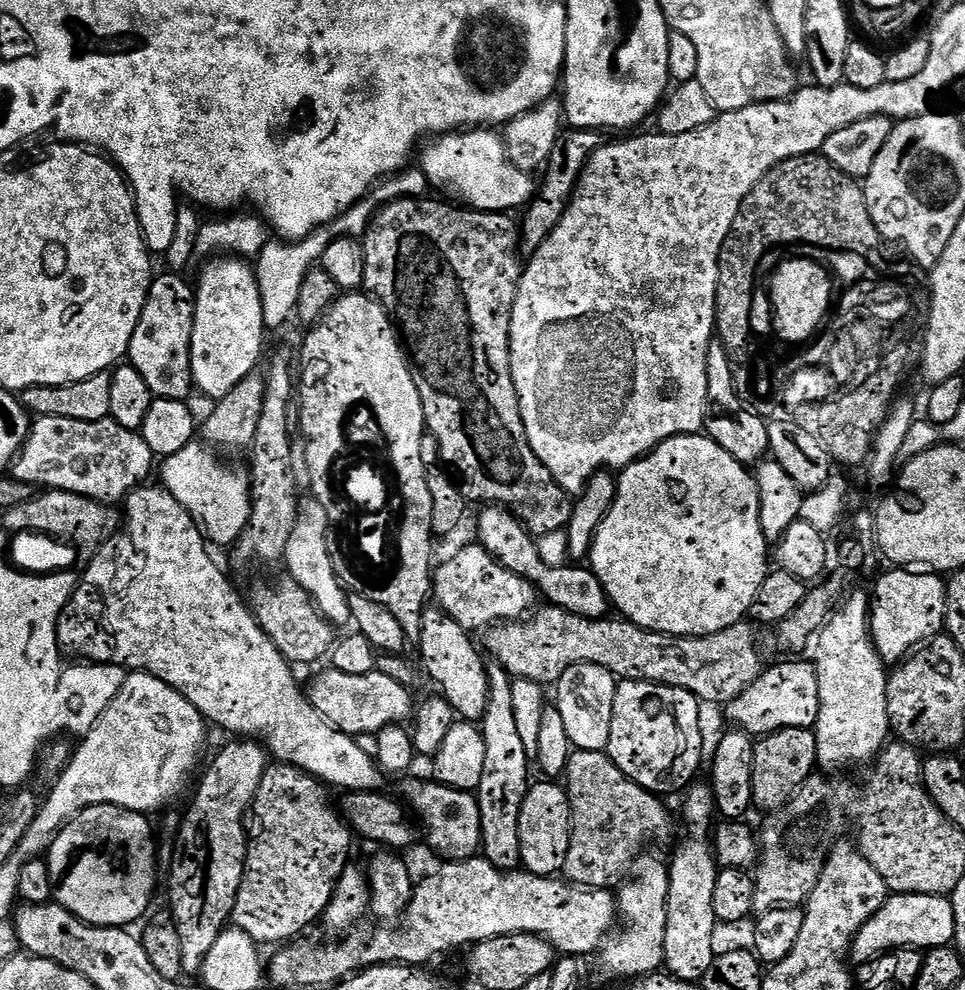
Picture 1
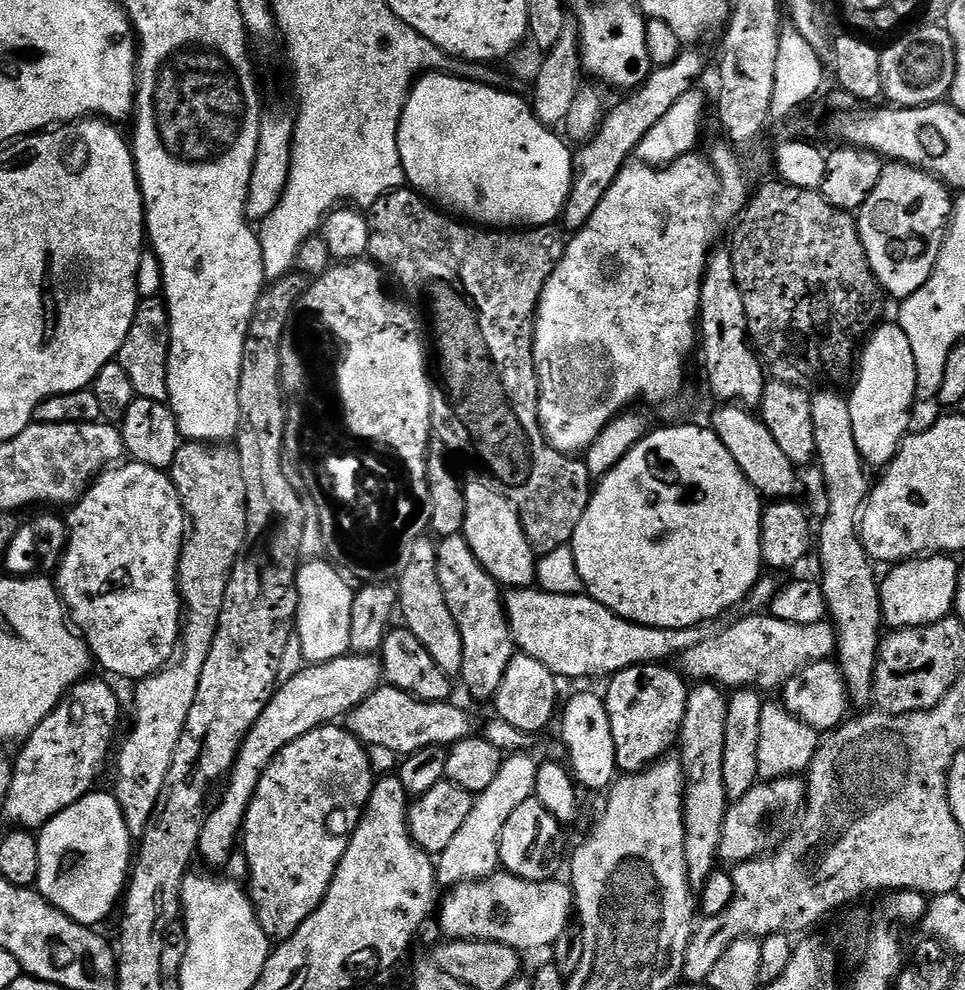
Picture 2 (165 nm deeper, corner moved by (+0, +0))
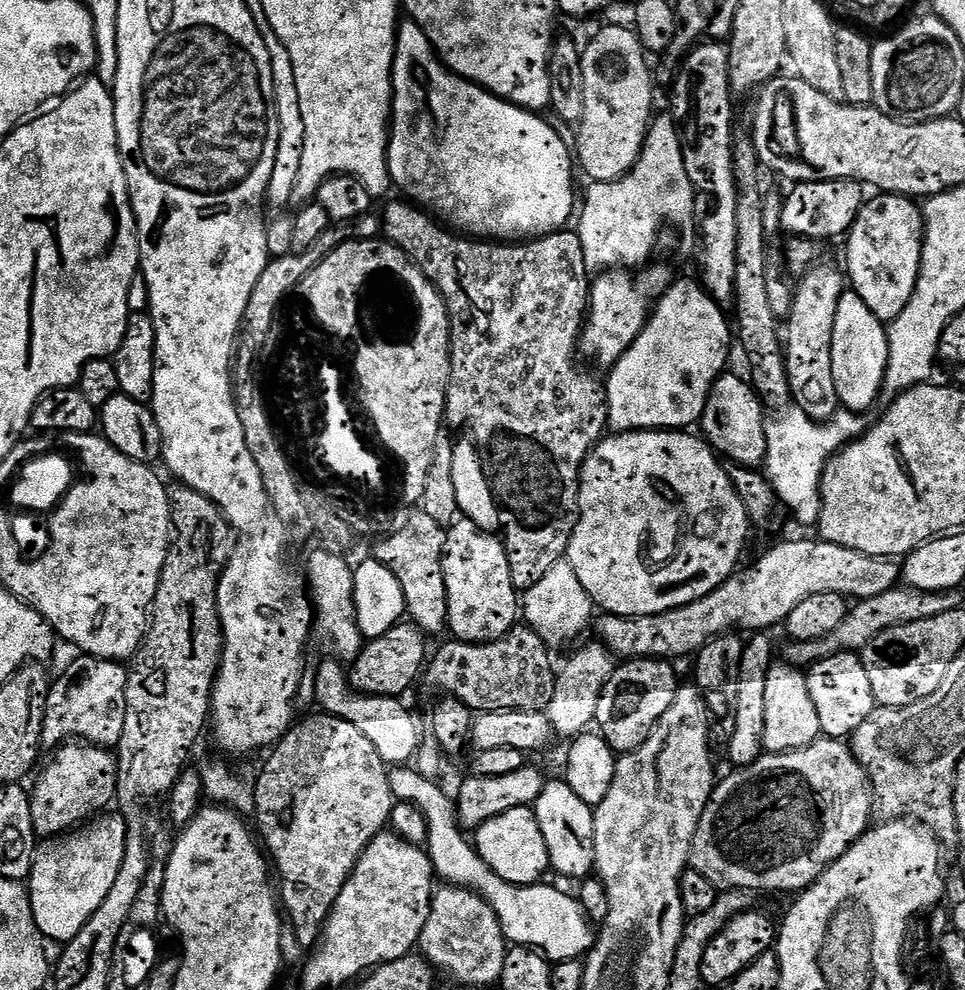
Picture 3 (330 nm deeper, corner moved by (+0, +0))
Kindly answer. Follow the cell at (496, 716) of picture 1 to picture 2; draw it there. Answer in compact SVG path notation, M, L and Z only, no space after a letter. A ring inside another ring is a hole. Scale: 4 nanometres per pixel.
M445 536L436 545L438 562L438 582L446 594L446 606L458 622L458 634L462 634L462 670L458 680L468 687L468 692L476 700L495 701L498 686L506 676L506 666L510 666L518 649L508 625L508 609L502 599L501 585L474 558L474 550L459 536Z

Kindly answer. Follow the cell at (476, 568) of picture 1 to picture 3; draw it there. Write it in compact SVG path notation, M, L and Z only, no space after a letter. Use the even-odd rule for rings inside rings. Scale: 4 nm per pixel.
M819 538L784 540L781 544L774 545L753 568L742 572L729 576L727 582L719 584L710 594L669 612L653 616L601 615L601 620L599 617L594 624L594 628L600 631L599 643L617 657L624 656L620 658L655 658L672 662L675 661L675 656L689 655L688 657L691 657L717 636L740 630L736 628L749 628L749 633L756 634L761 630L772 630L768 628L774 627L775 624L783 625L788 619L790 610L794 610L798 602L811 598L813 594L837 592L838 595L851 598L856 602L869 600L878 594L886 594L886 590L897 587L902 576L901 565L895 559L867 556L858 550L850 550L846 546L831 544Z

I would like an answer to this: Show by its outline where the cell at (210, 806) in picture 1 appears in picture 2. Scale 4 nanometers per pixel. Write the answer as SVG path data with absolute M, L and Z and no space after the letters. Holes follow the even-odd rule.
M349 654L334 658L334 662L308 664L289 681L281 683L266 709L259 715L258 721L247 732L230 773L232 789L220 806L205 817L197 848L199 857L203 857L205 862L212 866L228 863L235 844L237 847L249 802L252 801L258 782L269 768L270 762L285 746L302 734L320 727L321 724L330 724L347 717L366 697L374 694L376 688L381 687L383 680L384 668L380 665L379 655Z

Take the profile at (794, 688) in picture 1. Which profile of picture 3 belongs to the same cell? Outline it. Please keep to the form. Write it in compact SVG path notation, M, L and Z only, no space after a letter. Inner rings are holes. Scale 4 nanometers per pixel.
M839 652L820 660L807 669L806 675L810 696L814 698L814 707L818 710L820 730L825 737L833 740L851 737L878 707L874 689L870 687L870 677L866 675L866 666L857 653Z

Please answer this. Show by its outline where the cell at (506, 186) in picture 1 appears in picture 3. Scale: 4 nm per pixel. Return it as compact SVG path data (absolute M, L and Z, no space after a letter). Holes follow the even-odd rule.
M401 23L399 25L396 34L396 57L394 58L394 62L392 63L392 115L390 117L390 135L388 138L388 169L390 170L390 174L392 175L393 185L395 185L397 189L401 188L401 190L405 192L405 194L403 193L405 197L411 198L417 205L431 210L437 217L445 216L445 218L449 220L449 222L447 221L449 225L457 224L458 227L465 228L465 230L460 230L463 230L468 234L475 234L480 238L539 238L548 235L548 233L550 232L561 231L561 229L563 229L565 225L567 225L564 223L566 223L567 220L572 216L572 207L574 207L576 204L576 208L578 204L578 198L576 202L576 192L574 189L572 189L572 164L574 168L574 156L570 151L569 141L567 144L567 142L564 141L563 138L560 137L559 134L556 133L555 130L552 129L551 126L548 125L542 117L540 117L543 115L537 114L535 111L529 110L527 108L519 108L516 104L510 103L509 100L502 100L499 96L492 95L491 92L487 92L487 90L485 90L485 88L481 88L480 85L471 83L457 76L456 73L449 70L446 67L444 61L440 59L436 49L432 47L432 43L430 42L430 38L428 37L428 35L426 35L426 33L424 33L424 31L421 30L416 23L407 23L408 24Z

